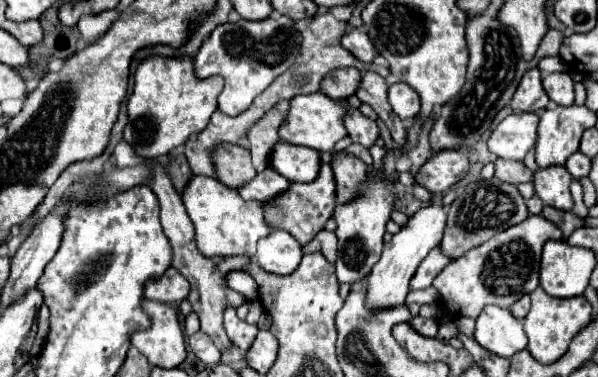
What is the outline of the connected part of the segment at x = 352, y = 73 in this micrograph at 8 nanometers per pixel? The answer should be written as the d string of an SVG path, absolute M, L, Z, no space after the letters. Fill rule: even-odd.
M334 68L322 80L320 90L332 100L340 100L354 94L358 82L360 82L360 72L356 68Z

